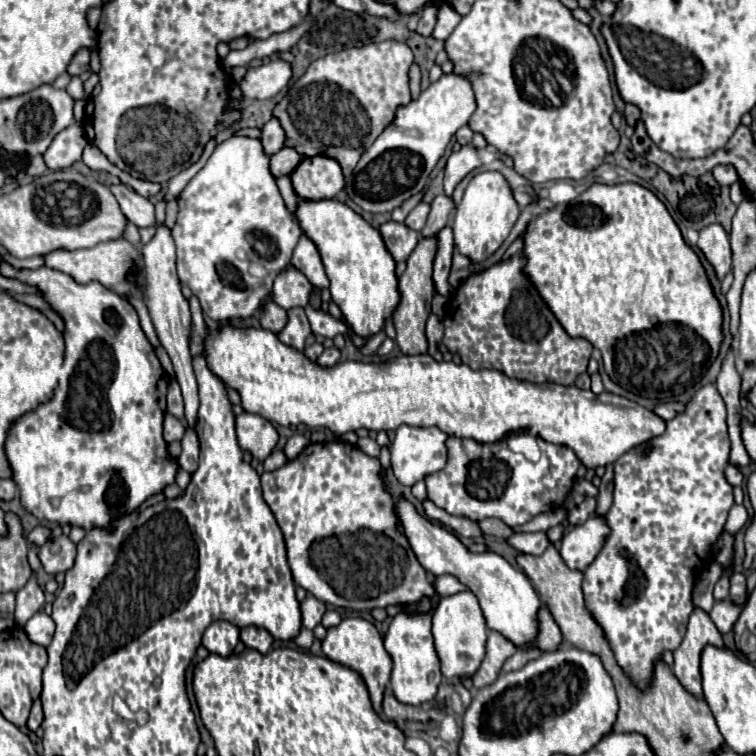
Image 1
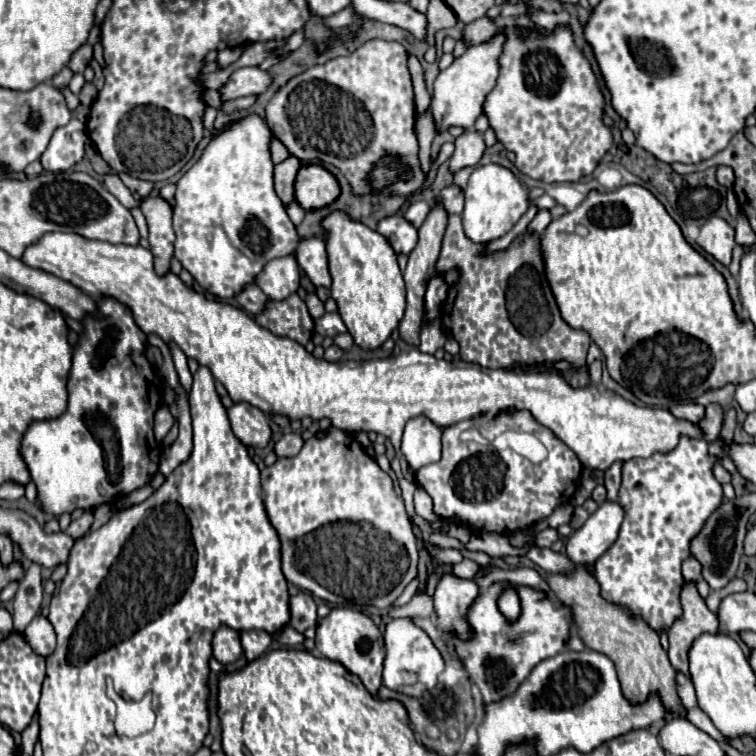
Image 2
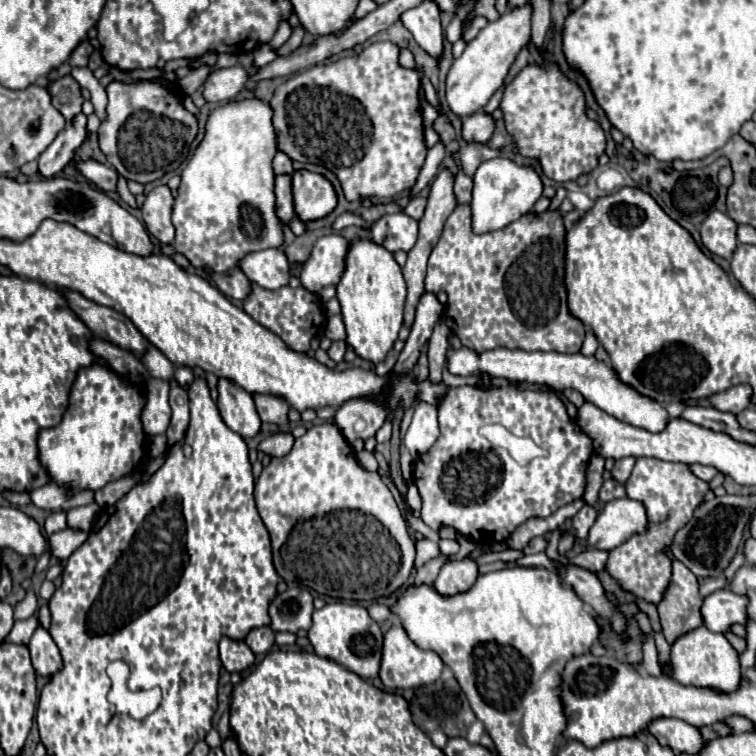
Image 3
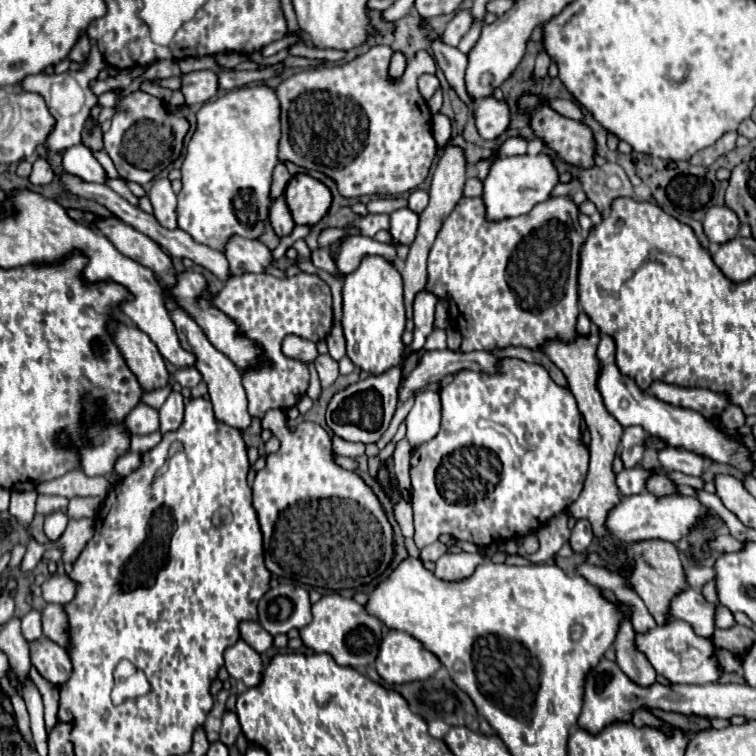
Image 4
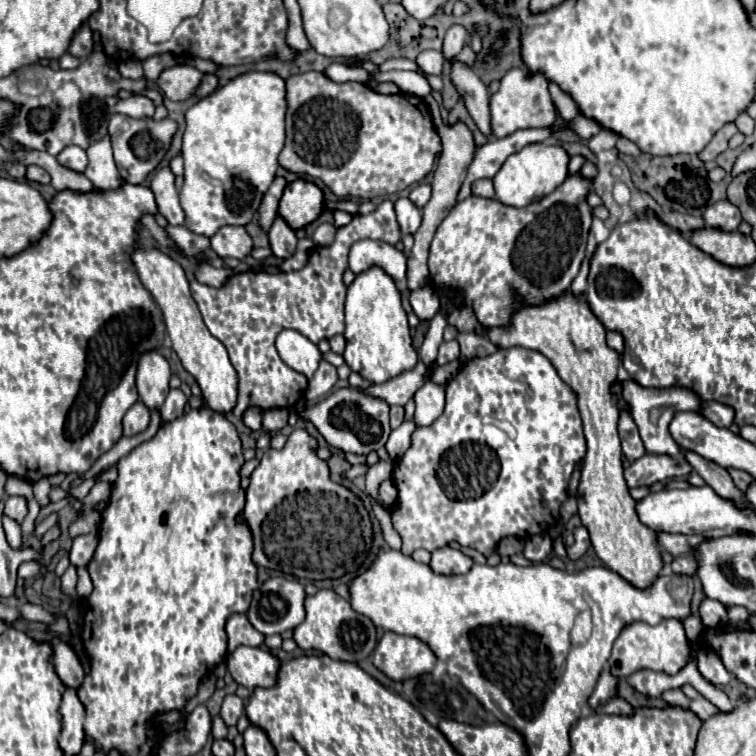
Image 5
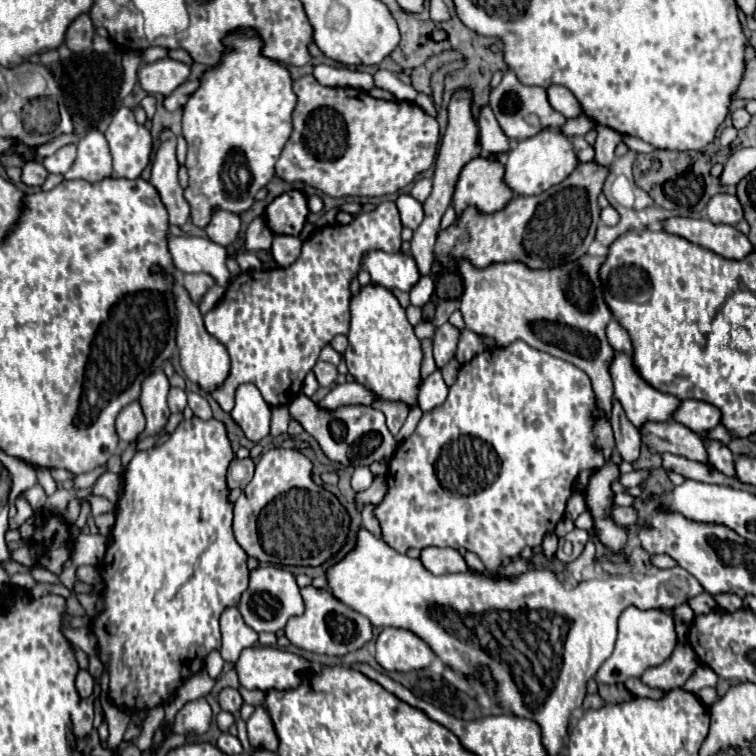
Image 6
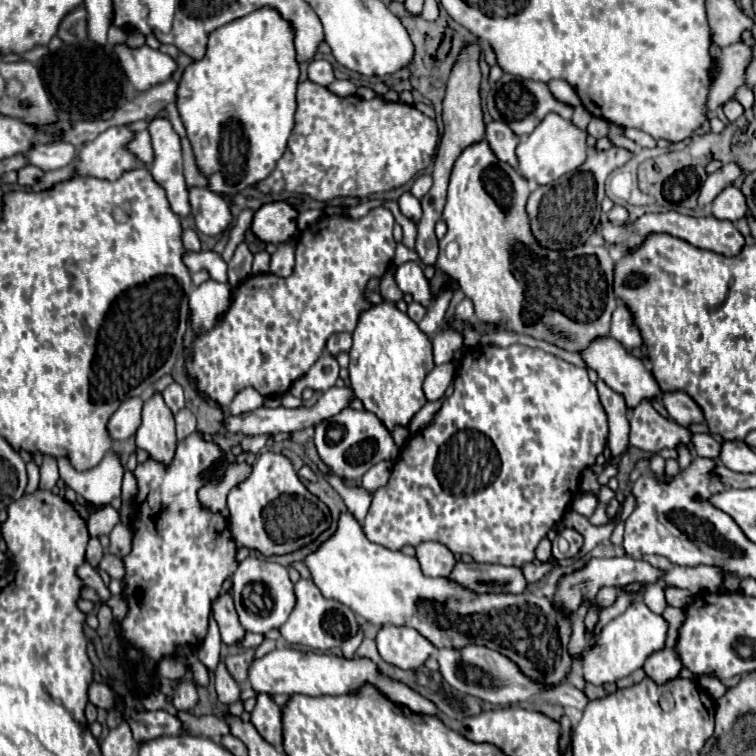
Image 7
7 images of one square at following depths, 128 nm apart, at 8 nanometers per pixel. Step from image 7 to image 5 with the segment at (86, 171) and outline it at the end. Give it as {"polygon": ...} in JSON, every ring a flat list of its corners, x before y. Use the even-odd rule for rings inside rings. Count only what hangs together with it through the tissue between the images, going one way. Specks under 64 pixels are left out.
{"polygon":[[114,114,110,118,110,140,112,140,112,148,114,148,114,160,118,166,120,176,124,178,124,182,130,184,142,184,146,180,146,176,156,170,156,166,160,164,160,160,164,158,164,154,170,150,172,144,172,136,176,134,178,124,170,118,164,118,160,122,152,120,152,118,130,118,124,114],[134,136,138,136,134,140]]}

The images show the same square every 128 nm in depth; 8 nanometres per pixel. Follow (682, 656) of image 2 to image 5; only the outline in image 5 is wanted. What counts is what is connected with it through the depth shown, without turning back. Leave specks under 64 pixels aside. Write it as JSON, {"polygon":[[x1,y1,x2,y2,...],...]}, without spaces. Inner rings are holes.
{"polygon":[[572,292,562,294,560,298,548,300,540,306,522,306,520,310,516,310,512,314,510,326,508,328,492,328,486,332,486,336,500,348,512,348,512,346,522,346,528,350,536,350,540,354,544,354,552,366,556,368,558,376,572,388,572,392,576,394,578,400,578,410,584,422,584,436,586,436,586,444,588,444,588,452,584,456,584,464,582,464,582,476,580,476,580,484,578,484,578,516,582,520,582,524,588,528,590,538,592,538,592,546,598,554,598,558,616,574,620,574,626,582,630,582,632,586,644,590,648,586,652,586,656,582,656,578,660,576,660,570,664,566,662,560,662,550,658,546,658,536,654,530,646,528,634,510,634,498,628,492,624,474,622,474,622,450,620,450,620,438,618,438,618,404,616,398,610,392,612,382,616,382,616,368,620,364,620,358,616,352,612,352,606,344,606,330,600,324,600,320,592,314,592,310,588,308,588,304,582,298,574,298]]}

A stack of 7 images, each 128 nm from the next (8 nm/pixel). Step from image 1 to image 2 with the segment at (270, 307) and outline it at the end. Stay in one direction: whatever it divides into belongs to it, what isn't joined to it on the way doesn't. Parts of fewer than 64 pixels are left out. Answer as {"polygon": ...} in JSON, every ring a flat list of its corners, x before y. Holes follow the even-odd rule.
{"polygon":[[254,284,246,286,236,300,238,300,240,308,244,308,246,312,250,312,254,316,260,314,260,312,264,312,264,308,268,304,268,296,258,286,254,286]]}

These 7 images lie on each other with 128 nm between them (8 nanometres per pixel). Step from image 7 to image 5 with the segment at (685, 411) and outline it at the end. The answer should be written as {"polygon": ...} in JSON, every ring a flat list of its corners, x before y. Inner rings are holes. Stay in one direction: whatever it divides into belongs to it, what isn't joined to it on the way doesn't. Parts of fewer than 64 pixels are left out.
{"polygon":[[704,402,700,412,716,426,728,428,734,422,734,410,728,408,726,404,720,404,720,402]]}

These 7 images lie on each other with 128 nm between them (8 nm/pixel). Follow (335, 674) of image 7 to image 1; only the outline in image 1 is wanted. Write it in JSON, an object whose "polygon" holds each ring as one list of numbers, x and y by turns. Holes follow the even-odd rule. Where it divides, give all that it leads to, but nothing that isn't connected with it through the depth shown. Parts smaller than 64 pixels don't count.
{"polygon":[[226,620,212,622,202,636,202,644,208,648,208,652,220,654,220,656,230,656,238,640,240,640,240,630]]}

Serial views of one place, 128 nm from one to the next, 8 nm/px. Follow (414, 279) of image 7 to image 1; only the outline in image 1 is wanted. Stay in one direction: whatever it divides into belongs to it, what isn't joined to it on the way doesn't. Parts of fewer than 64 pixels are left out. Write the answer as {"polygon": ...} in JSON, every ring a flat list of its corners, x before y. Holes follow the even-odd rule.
{"polygon":[[300,236,296,248,294,248,294,256,292,256,292,266,306,274,306,278,316,286,316,288,328,288,328,278,318,254,318,248,314,246,314,242,308,236]]}

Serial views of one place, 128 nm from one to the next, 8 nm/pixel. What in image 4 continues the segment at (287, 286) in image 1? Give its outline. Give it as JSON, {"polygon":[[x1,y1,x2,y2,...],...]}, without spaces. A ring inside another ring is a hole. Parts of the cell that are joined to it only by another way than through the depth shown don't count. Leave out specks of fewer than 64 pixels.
{"polygon":[[240,236,230,238,230,242,226,244,226,258,234,276,246,272,264,274,272,264,270,248,266,248,260,240,246,240]]}

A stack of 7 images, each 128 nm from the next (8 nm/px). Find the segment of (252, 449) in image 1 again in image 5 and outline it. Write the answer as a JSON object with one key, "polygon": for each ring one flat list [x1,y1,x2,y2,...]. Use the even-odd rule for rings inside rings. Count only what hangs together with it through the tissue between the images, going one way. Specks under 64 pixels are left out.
{"polygon":[[144,246,134,248,130,252,130,260,140,276,140,282,144,284,144,288,152,294,152,298,160,306,164,324,166,324,166,332,172,340,172,350,180,356,184,368,196,378,206,404,220,414,230,414,232,408,236,406,238,374,228,358,224,344,218,338,214,338,208,332,206,324,202,322,196,302,190,296,188,280,186,280,182,266,170,254,166,254,158,248,144,248]]}

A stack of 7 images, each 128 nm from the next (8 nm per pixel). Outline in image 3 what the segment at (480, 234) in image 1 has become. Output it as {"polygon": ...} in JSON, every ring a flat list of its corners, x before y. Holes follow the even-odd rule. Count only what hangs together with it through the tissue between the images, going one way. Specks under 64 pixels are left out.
{"polygon":[[494,158,482,162,476,174,472,176,472,180,474,180,474,188,472,188,470,210,472,210,472,230,476,234,506,228,510,222,528,214,534,202,542,196,540,176,532,168,518,166,508,158]]}

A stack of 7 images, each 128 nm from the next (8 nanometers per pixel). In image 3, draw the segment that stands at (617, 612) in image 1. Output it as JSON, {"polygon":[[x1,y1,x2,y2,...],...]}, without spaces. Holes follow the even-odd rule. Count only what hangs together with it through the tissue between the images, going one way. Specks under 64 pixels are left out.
{"polygon":[[638,458,630,478,626,480,626,496,638,500,646,508,648,528,644,534,628,538,624,544,608,552,606,572,618,582,624,592,630,592,634,598,658,604,664,598,664,592,672,576,672,558,664,554,664,548,672,546,674,534,688,524,692,512,704,502,710,484,696,478,690,472,688,464,682,462,664,462,658,458]]}

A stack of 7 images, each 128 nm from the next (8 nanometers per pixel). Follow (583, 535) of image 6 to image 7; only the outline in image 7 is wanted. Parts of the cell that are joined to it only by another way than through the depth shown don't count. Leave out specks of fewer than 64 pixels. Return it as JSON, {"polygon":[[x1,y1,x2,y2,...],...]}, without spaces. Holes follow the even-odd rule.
{"polygon":[[564,528,564,530,560,532,560,536,564,536,564,538,570,542,570,552,568,552,566,556,568,556,568,558,576,556,576,554,580,552,580,548,582,548,582,542,584,542,582,534,580,534,580,532,576,532,574,528]]}

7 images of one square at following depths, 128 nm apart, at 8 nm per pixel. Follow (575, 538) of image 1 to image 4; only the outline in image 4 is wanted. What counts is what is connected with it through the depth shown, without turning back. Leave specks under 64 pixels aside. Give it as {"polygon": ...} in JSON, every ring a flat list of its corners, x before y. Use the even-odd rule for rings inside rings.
{"polygon":[[648,492,636,494,636,496,624,496,618,506,614,506,608,512,606,518,606,530,616,542,632,544,640,540,666,540,666,542,676,542,682,536,690,532,692,526,696,526,696,520,704,514,702,504,696,498,690,496,666,496,666,498,656,498]]}

